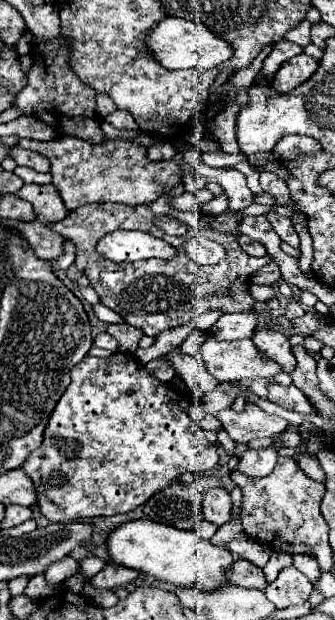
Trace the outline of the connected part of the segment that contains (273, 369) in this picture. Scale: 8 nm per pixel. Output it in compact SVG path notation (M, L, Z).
M208 339L200 345L200 359L210 375L222 381L274 377L280 367L264 357L252 343L252 339L240 341L216 341Z

